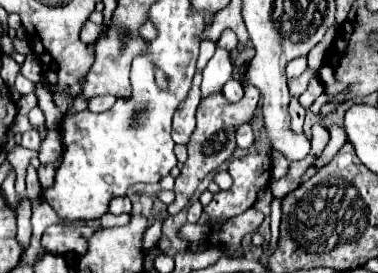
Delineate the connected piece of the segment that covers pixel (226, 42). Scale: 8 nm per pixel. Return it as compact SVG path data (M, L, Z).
M224 30L224 32L222 32L222 36L220 36L220 40L217 42L218 47L221 47L227 51L236 48L237 44L238 38L232 30Z

